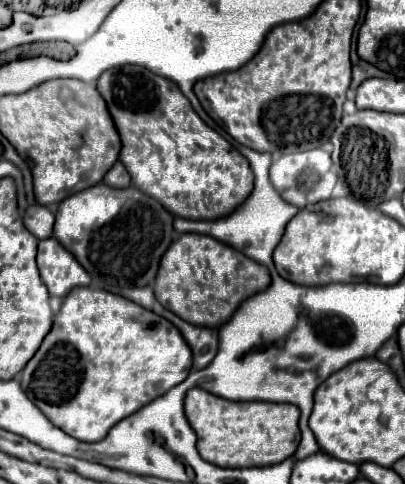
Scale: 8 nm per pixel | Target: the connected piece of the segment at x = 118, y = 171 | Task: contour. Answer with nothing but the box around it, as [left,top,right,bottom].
[104,161,130,187]

